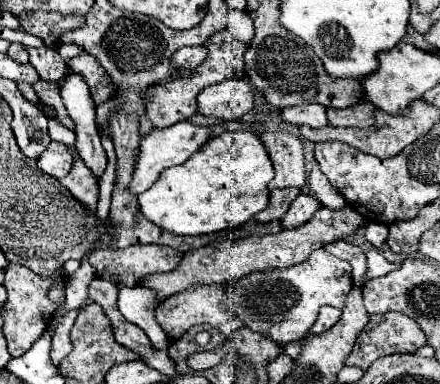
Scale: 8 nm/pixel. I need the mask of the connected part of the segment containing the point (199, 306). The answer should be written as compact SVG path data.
M209 285L209 287L187 289L183 293L177 293L177 295L165 299L155 309L155 319L161 325L161 329L167 333L169 339L179 339L193 325L211 325L211 327L219 329L219 333L223 337L229 337L231 333L235 333L237 329L241 329L243 323L223 309L223 305L221 305L223 299L225 299L225 287L223 285Z

